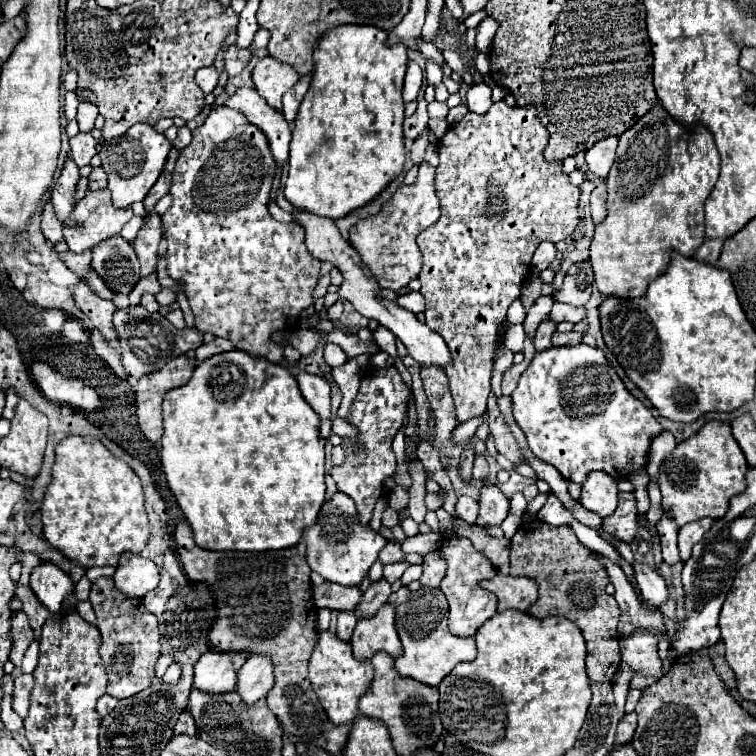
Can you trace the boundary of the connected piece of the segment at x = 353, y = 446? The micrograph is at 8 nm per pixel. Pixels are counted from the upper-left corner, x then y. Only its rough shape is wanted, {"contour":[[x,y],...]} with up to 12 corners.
{"contour":[[397,367],[361,377],[331,477],[367,527],[395,475],[391,443],[411,387]]}

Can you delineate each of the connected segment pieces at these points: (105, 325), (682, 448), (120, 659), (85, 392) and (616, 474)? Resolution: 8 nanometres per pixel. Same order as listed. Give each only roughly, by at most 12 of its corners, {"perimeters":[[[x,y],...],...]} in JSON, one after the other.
{"perimeters":[[[87,283],[71,287],[77,307],[107,343],[117,341],[111,301],[97,297]],[[709,421],[663,459],[663,507],[679,527],[721,519],[749,465]],[[93,581],[107,693],[151,687],[161,657],[157,615]],[[41,361],[31,375],[41,393],[83,411],[101,407],[99,395],[77,377]],[[537,353],[511,399],[537,459],[617,481],[663,433],[605,353]]]}

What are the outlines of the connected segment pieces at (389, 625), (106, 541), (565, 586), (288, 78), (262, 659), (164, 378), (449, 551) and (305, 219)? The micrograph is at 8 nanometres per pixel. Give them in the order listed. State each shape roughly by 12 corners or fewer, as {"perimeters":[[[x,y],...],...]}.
{"perimeters":[[[395,607],[361,619],[351,637],[357,661],[385,651],[401,657]],[[91,435],[57,445],[41,521],[83,567],[141,553],[139,477]],[[521,525],[511,573],[539,585],[533,617],[587,641],[587,675],[619,669],[609,577],[571,527]],[[263,57],[253,69],[261,97],[281,111],[281,97],[299,81],[287,63]],[[255,653],[239,669],[237,693],[253,705],[275,683],[273,661]],[[181,355],[161,371],[143,375],[135,403],[143,435],[163,435],[161,403],[185,385],[197,367]],[[447,535],[449,631],[473,637],[497,613],[479,587],[495,571],[467,537]],[[295,211],[305,245],[343,273],[339,297],[399,337],[425,367],[447,367],[441,335],[383,299],[331,219]]]}

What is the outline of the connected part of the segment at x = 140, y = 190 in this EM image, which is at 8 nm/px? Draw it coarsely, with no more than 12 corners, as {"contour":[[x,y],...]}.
{"contour":[[137,123],[99,157],[113,205],[143,201],[171,143]]}

